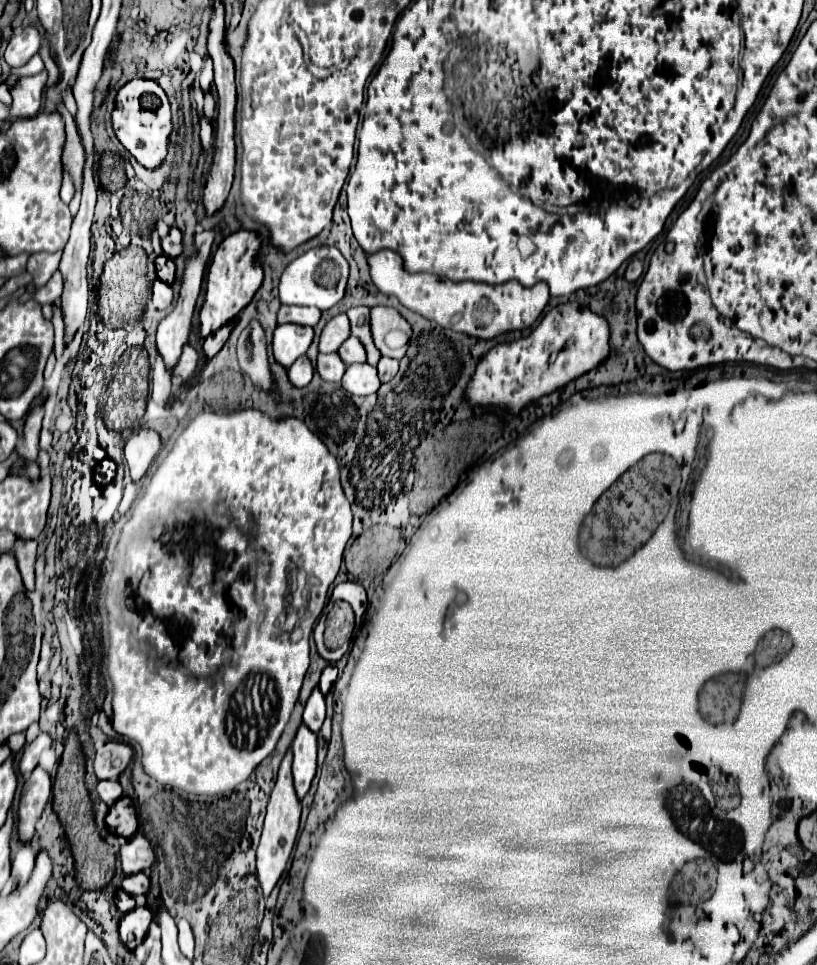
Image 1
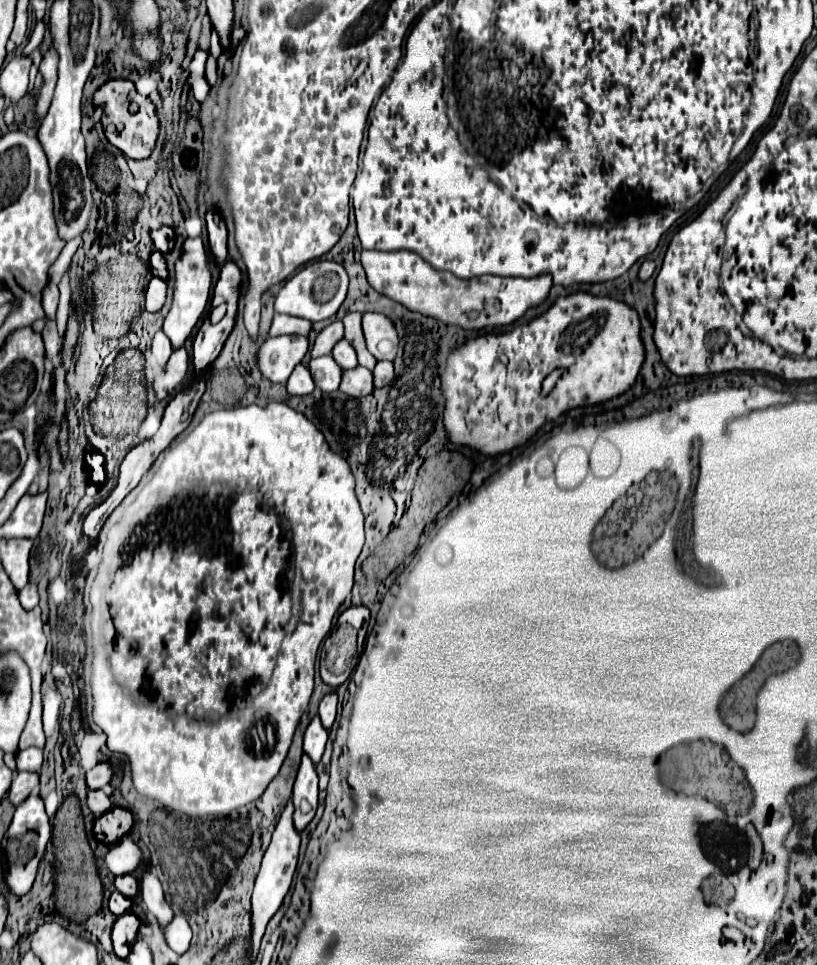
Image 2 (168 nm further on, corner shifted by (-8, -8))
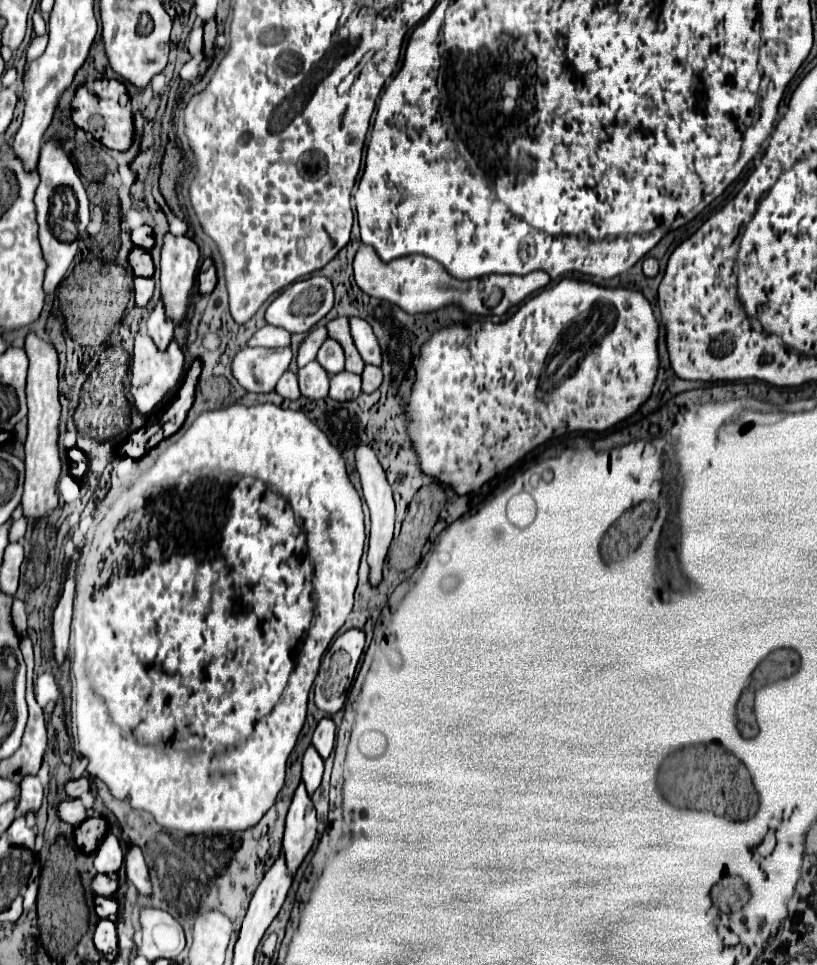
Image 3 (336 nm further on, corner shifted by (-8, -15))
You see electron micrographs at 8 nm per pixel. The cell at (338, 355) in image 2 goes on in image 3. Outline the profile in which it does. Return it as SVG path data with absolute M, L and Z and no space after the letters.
M328 338L328 340L322 344L322 348L320 348L316 360L320 362L320 366L322 366L324 370L328 370L330 376L334 376L336 372L342 372L342 370L344 370L344 350L342 350L340 344L336 344L336 340L332 340L332 338Z

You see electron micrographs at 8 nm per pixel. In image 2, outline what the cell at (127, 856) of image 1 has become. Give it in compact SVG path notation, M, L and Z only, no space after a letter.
M124 835L120 843L112 845L104 857L104 863L112 875L126 875L136 871L142 865L142 851L132 841L132 837Z

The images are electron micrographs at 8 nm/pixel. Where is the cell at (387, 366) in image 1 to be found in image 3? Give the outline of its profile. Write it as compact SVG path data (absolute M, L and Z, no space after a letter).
M366 366L362 372L362 392L374 392L382 384L382 370L378 366Z

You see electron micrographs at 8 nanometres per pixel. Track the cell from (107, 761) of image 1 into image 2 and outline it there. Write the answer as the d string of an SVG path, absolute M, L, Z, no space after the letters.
M98 763L94 769L90 769L86 773L86 785L88 789L102 789L106 785L110 785L114 771L112 771L112 763Z

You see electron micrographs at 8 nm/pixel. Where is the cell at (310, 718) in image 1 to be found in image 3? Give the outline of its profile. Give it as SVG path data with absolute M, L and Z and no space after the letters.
M308 746L308 750L304 752L304 760L302 760L302 782L306 784L310 794L314 794L314 790L320 786L322 772L324 772L322 756L318 754L314 746Z

